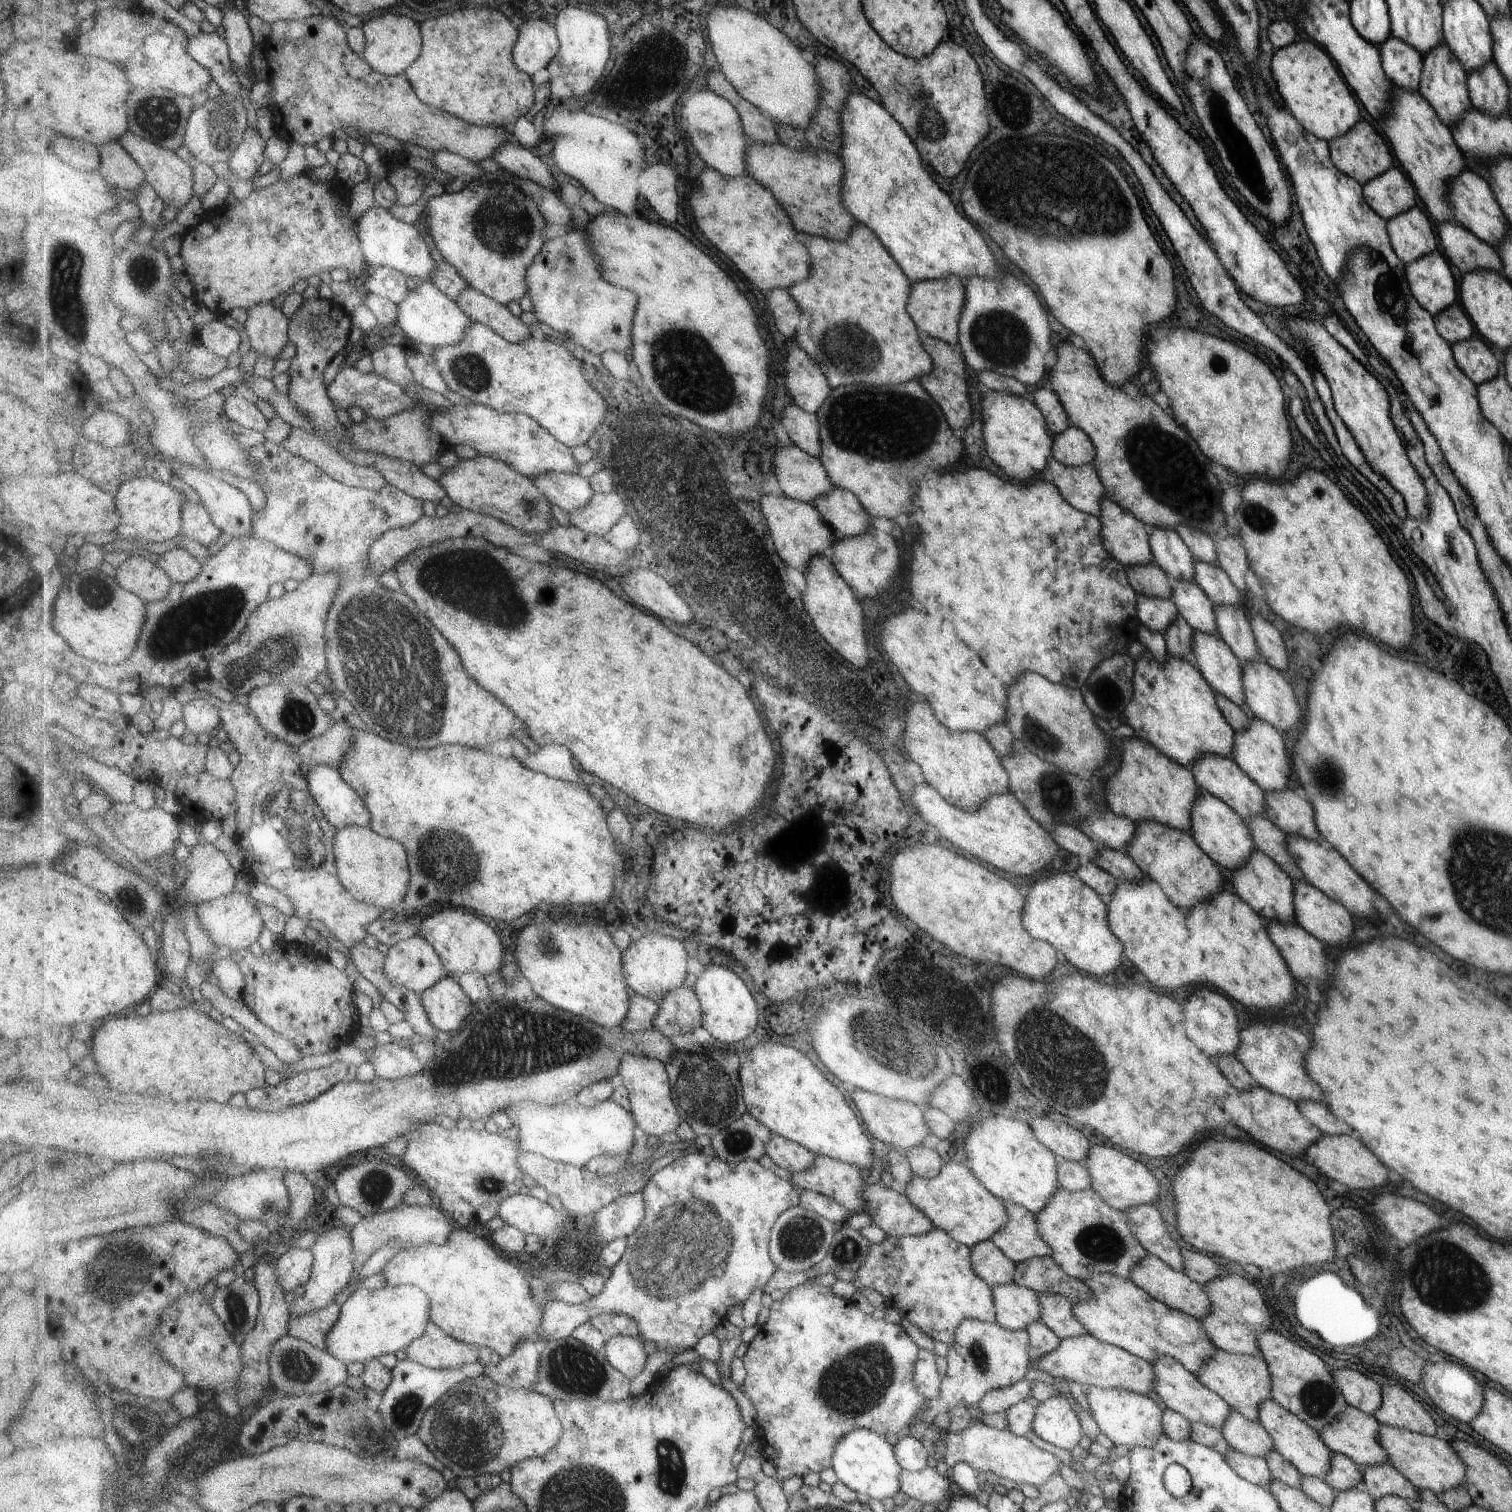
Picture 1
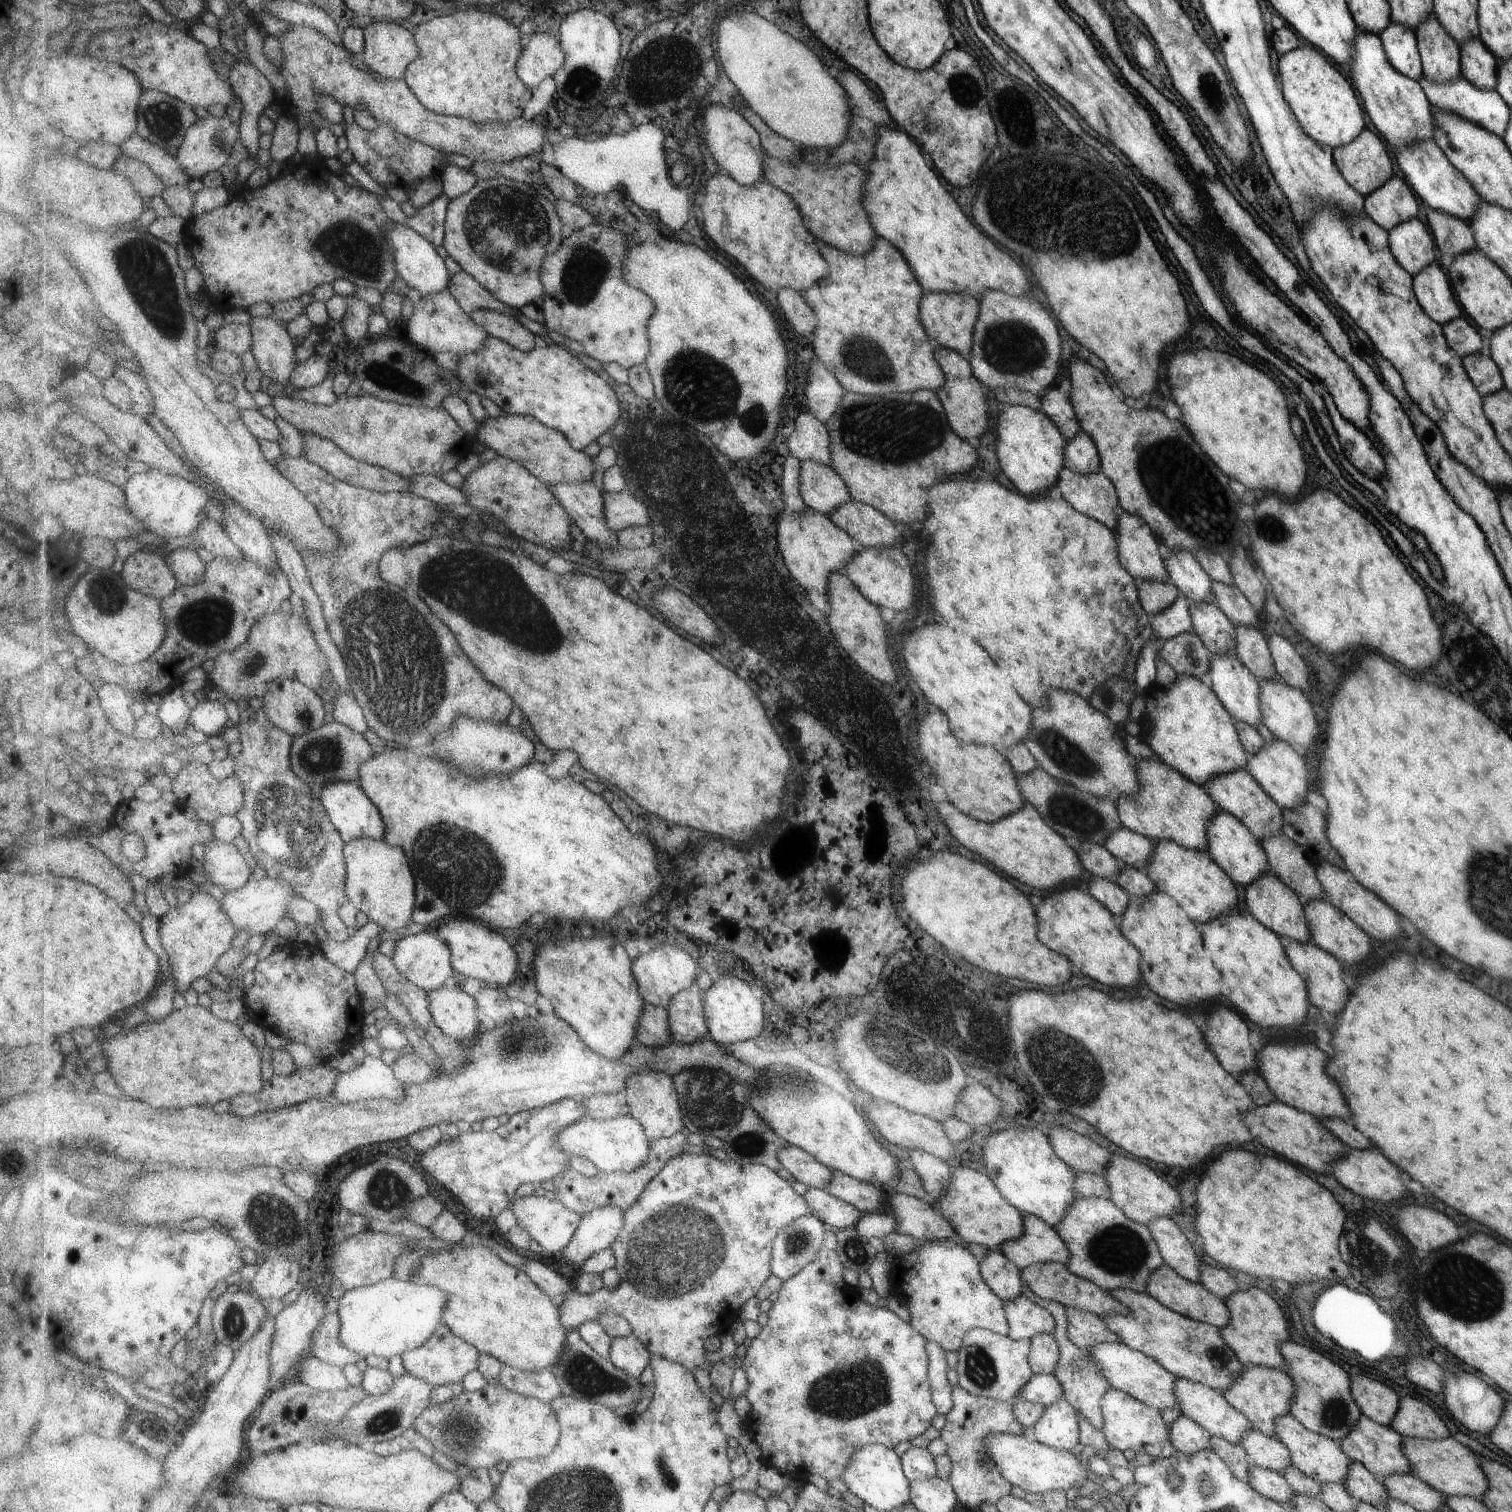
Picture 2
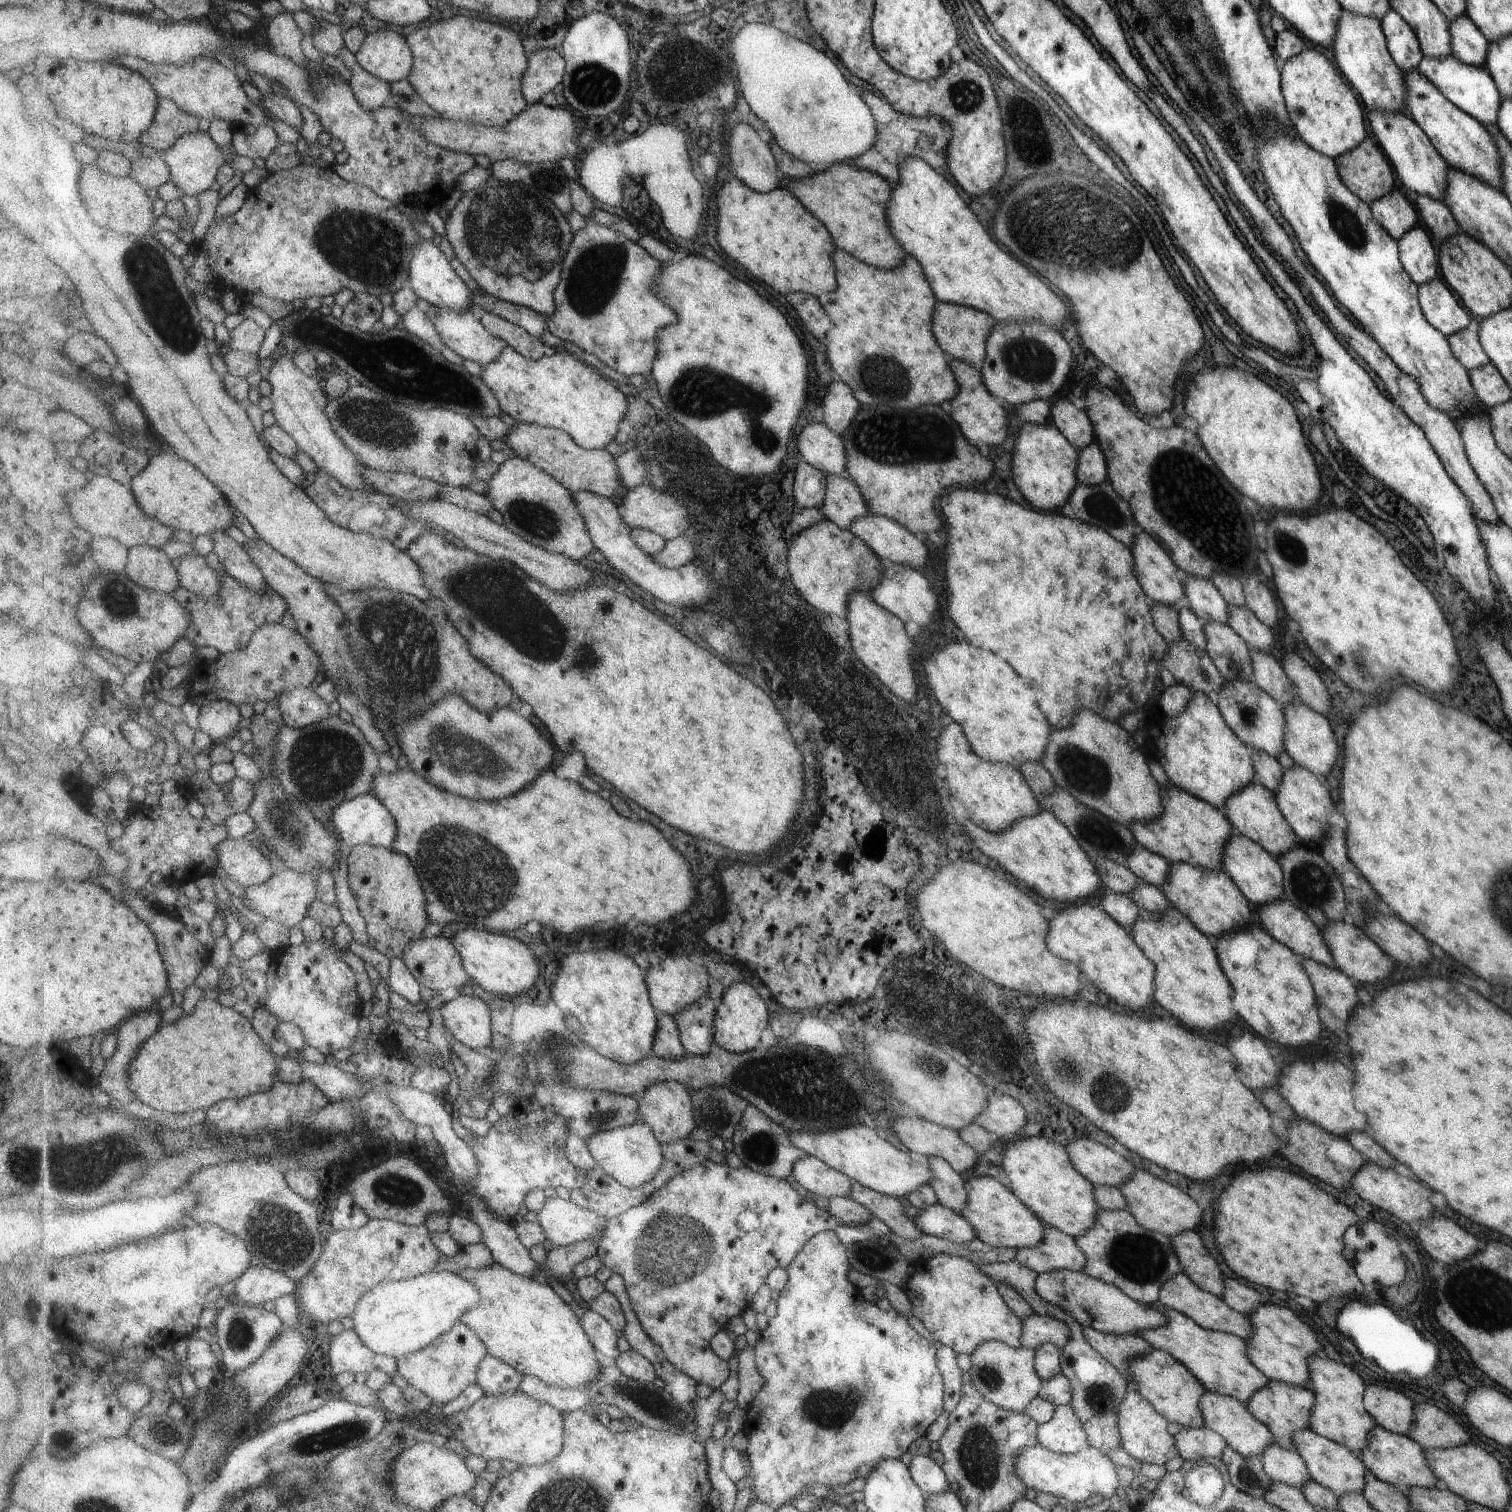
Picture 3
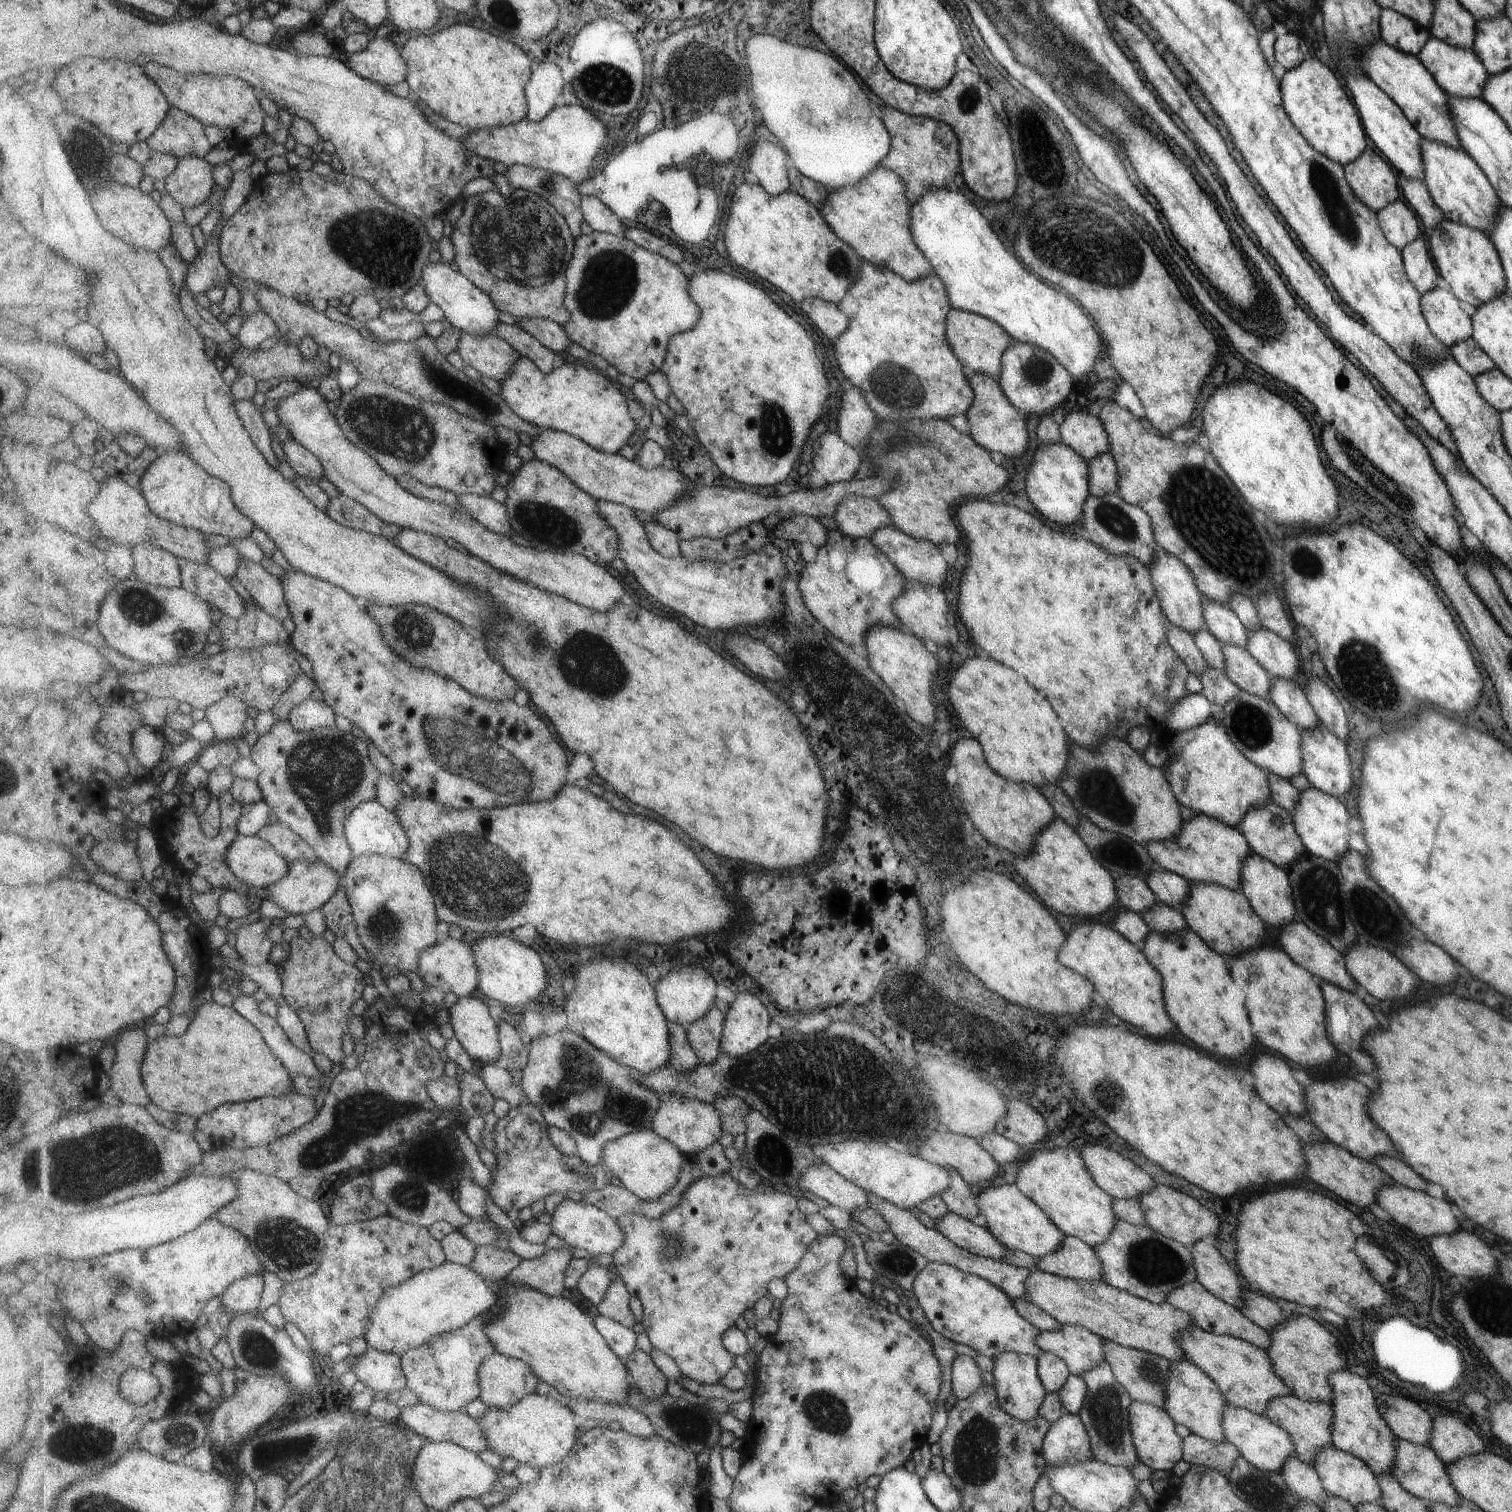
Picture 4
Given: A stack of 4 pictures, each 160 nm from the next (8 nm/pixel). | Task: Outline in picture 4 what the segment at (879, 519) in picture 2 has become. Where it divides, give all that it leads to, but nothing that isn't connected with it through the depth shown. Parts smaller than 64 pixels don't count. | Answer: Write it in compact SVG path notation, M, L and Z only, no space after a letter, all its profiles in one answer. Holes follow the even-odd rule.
M885 525L877 527L870 534L870 538L874 545L894 564L894 567L898 569L906 582L917 581L923 586L933 585L941 586L947 580L945 578L945 572L947 572L947 562L943 560L941 552L938 550L938 546L934 545L930 541L923 539L910 537L894 526Z

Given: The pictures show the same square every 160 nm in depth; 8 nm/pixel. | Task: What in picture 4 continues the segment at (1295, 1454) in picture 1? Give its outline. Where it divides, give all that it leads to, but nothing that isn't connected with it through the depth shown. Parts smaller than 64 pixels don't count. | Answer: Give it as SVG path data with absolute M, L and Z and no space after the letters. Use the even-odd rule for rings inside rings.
M1333 1445L1323 1446L1321 1450L1315 1452L1312 1465L1318 1473L1319 1480L1322 1481L1323 1489L1330 1496L1341 1498L1353 1507L1367 1504L1367 1502L1378 1503L1379 1498L1382 1498L1382 1489L1379 1488L1379 1482L1377 1476L1373 1474L1373 1470L1350 1453L1342 1452L1342 1450L1334 1448Z

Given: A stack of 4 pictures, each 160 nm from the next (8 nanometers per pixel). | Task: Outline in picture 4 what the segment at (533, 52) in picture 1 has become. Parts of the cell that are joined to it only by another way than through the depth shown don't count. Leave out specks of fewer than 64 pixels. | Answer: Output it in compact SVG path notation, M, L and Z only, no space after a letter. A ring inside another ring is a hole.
M545 62L539 65L526 88L529 102L529 114L526 119L529 122L541 122L556 107L555 100L562 94L563 88L565 77L557 64Z

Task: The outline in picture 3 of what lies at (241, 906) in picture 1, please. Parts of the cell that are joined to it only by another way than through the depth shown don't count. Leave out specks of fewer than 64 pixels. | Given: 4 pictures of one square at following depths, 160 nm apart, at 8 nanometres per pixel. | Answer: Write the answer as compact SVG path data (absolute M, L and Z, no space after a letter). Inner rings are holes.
M283 866L267 882L244 890L244 904L252 912L287 927L297 926L307 915L315 900L315 878L308 873L294 871Z

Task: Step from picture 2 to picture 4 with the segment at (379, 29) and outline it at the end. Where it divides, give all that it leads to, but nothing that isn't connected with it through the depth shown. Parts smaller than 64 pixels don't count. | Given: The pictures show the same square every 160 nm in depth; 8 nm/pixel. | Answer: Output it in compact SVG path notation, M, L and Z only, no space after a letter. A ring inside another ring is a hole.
M390 38L371 39L366 50L351 55L348 65L359 76L380 86L399 84L408 76L401 48L395 46Z

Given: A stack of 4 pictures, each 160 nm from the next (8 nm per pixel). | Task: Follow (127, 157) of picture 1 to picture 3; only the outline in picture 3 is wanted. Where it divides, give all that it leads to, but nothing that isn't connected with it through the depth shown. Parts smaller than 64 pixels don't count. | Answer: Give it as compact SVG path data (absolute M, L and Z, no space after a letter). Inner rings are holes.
M160 154L157 157L139 157L132 161L130 175L140 182L145 189L159 188L171 180L171 169L165 156Z

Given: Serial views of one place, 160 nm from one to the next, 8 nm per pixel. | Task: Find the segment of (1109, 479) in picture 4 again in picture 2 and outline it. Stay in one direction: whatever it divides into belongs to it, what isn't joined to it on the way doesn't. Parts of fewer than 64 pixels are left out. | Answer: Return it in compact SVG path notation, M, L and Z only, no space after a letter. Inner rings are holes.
M1087 433L1078 434L1066 440L1063 449L1063 467L1074 473L1094 473L1100 470L1098 449Z

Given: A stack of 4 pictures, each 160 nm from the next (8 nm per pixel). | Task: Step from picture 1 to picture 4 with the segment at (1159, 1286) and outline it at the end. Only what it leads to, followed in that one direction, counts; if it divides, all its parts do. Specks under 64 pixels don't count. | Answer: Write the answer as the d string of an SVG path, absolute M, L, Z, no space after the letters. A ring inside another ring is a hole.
M1196 1281L1175 1288L1173 1292L1170 1292L1166 1303L1178 1310L1183 1310L1183 1312L1189 1312L1194 1326L1205 1330L1207 1333L1245 1340L1263 1351L1271 1346L1271 1336L1265 1329L1258 1328L1241 1310L1231 1307L1225 1301L1218 1300L1213 1293L1207 1292Z

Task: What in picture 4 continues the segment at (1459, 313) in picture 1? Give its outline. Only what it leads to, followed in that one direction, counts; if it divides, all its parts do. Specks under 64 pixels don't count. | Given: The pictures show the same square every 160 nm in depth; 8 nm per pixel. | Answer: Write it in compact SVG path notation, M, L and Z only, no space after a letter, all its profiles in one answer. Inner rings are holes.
M1471 337L1463 342L1453 344L1449 350L1450 356L1460 368L1473 378L1495 368L1494 361L1483 352L1482 348Z

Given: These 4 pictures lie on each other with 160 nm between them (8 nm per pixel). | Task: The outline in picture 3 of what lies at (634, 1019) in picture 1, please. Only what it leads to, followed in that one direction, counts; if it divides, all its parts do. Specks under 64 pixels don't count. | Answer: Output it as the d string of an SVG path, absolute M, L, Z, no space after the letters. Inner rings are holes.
M658 1013L659 1028L652 1054L667 1060L679 1060L688 1054L683 1046L680 1028L673 1015Z

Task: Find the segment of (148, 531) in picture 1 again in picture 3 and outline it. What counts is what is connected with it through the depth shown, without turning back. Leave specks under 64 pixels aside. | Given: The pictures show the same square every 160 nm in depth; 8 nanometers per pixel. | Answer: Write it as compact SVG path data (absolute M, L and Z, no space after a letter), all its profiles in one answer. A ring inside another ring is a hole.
M161 452L152 456L150 463L132 480L132 489L143 512L161 524L194 536L224 531L233 524L231 506L220 488L211 482L193 463L177 454Z

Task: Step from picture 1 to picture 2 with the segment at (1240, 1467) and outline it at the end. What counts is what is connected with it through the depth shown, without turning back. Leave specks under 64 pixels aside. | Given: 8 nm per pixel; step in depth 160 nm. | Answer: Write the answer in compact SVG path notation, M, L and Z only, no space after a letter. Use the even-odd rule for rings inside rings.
M1251 1463L1247 1476L1249 1476L1248 1486L1267 1500L1289 1505L1291 1496L1295 1494L1293 1488L1287 1484L1287 1480L1275 1471L1265 1470Z

